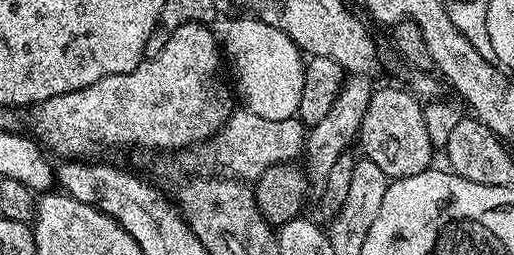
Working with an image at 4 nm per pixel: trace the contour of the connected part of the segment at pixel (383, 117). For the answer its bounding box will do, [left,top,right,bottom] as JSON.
[358,86,437,180]

